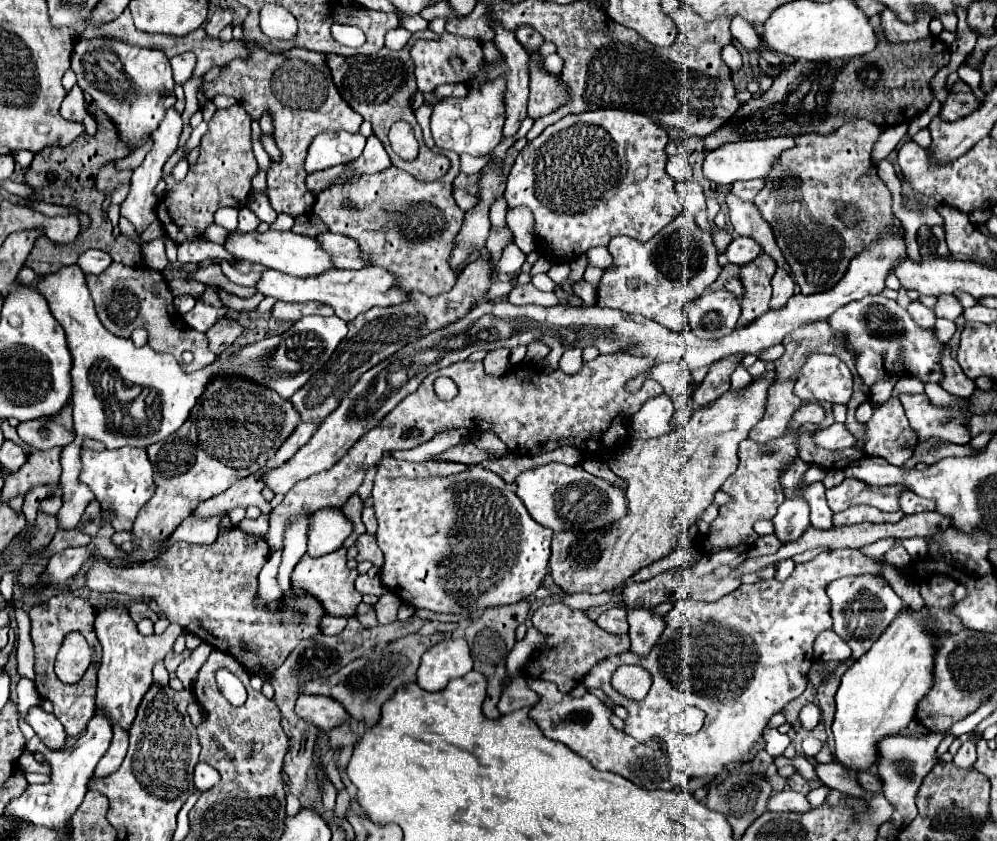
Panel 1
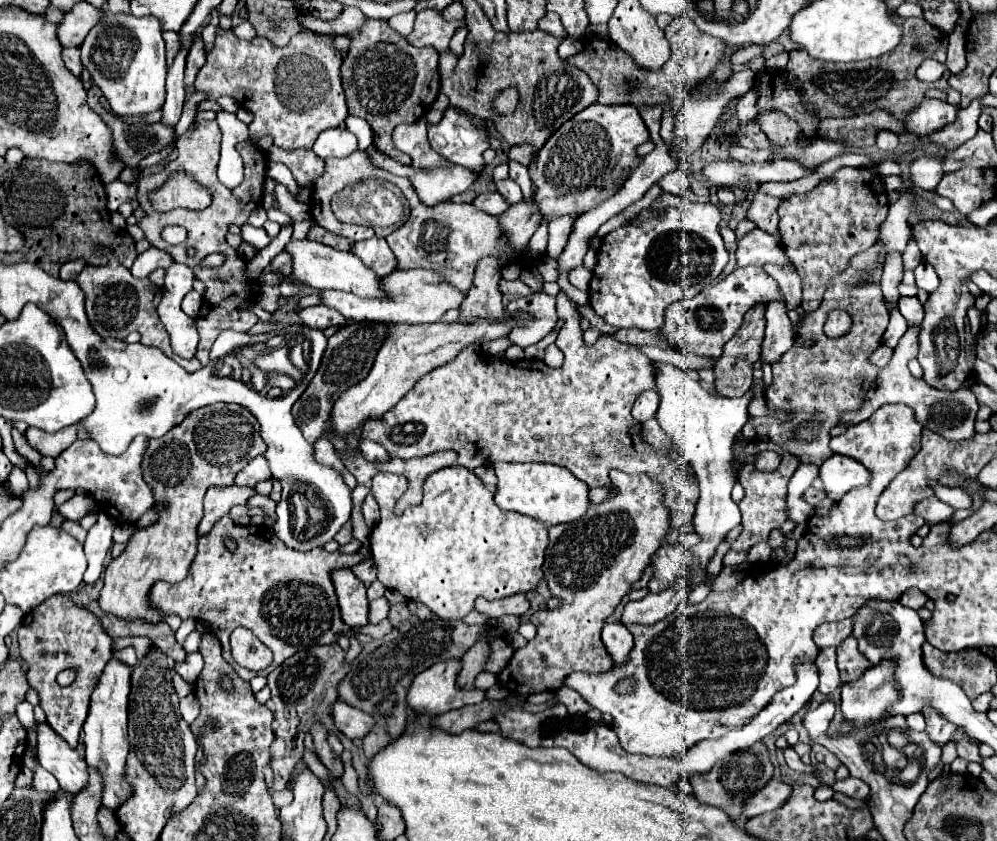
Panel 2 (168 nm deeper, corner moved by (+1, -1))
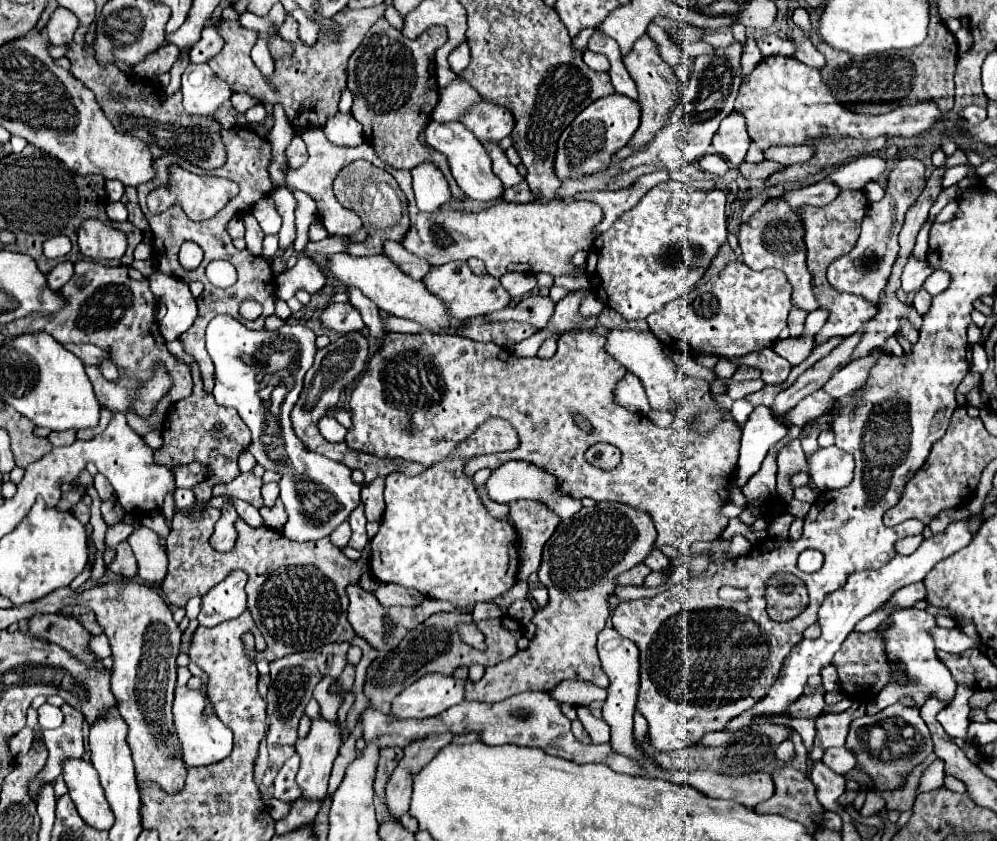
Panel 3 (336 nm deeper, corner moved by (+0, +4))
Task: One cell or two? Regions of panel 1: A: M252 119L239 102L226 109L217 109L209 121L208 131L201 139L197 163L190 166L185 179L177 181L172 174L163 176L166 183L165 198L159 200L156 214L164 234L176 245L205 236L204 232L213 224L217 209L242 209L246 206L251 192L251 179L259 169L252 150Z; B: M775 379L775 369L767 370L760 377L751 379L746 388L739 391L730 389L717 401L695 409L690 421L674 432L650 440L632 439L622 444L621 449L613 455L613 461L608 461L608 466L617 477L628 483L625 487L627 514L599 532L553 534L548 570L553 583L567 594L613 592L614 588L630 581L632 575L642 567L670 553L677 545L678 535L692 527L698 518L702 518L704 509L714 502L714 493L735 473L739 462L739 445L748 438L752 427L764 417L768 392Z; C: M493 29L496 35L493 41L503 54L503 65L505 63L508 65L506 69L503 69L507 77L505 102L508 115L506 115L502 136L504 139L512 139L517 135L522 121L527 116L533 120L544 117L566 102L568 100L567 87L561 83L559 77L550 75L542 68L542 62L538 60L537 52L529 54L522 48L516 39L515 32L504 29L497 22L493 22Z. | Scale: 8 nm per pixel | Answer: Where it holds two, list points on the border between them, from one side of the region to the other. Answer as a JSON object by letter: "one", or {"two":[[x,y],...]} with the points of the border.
{"A":"one","B":"one","C":{"two":[[530,54],[528,62],[527,115]]}}

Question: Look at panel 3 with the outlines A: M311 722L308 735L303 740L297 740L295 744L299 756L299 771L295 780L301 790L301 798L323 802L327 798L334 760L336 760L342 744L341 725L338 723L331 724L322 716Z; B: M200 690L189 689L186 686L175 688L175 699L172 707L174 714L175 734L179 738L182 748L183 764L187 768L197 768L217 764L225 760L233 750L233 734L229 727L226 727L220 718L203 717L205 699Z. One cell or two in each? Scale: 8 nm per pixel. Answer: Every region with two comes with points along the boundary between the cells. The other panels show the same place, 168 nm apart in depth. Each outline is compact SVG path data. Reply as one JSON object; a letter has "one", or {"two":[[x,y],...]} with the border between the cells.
{"A":"one","B":"one"}

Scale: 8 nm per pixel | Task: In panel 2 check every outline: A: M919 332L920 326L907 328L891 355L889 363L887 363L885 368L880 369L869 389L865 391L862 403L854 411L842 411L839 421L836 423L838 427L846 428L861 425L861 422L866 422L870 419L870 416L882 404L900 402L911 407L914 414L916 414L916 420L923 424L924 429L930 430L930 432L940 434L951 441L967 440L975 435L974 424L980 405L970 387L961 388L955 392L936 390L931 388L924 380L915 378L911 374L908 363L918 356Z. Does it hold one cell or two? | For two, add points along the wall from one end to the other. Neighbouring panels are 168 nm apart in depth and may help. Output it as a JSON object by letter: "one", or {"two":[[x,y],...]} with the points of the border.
{"A":"one"}

